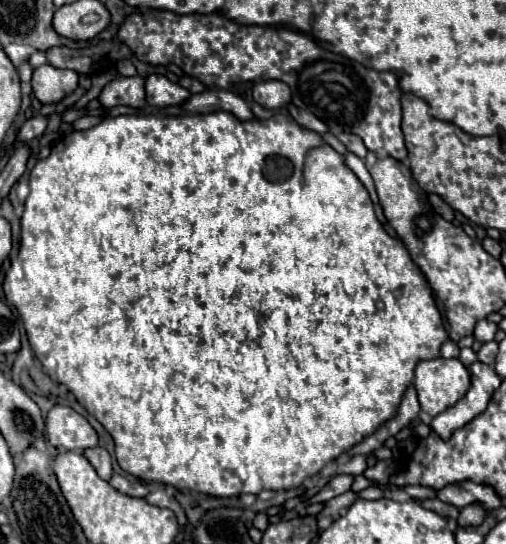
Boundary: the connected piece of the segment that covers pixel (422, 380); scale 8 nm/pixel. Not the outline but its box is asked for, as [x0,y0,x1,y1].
[415,360,471,416]

